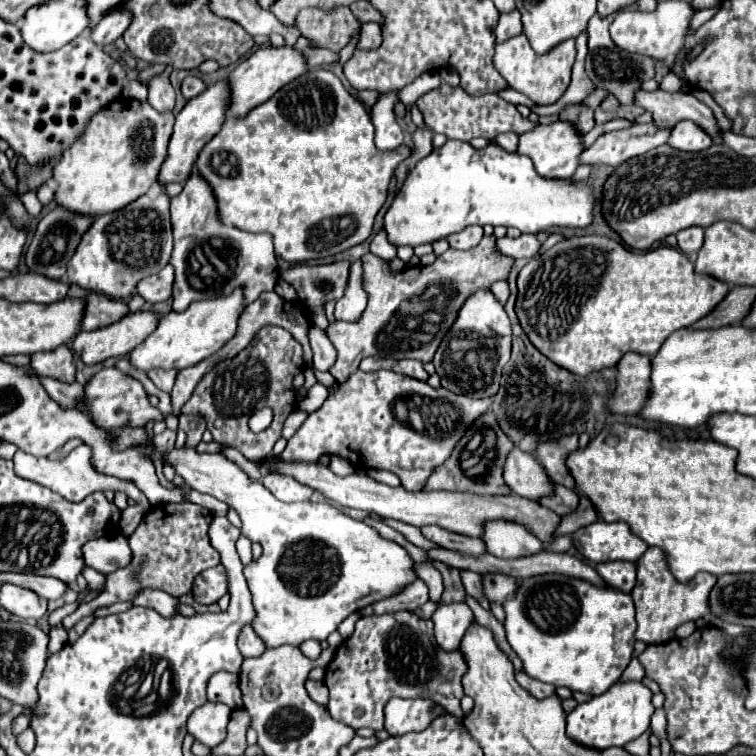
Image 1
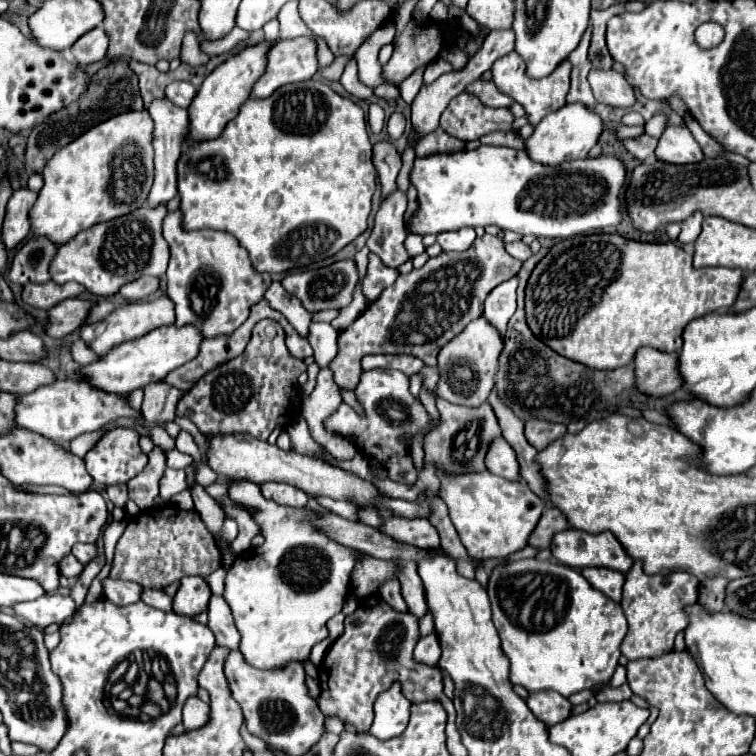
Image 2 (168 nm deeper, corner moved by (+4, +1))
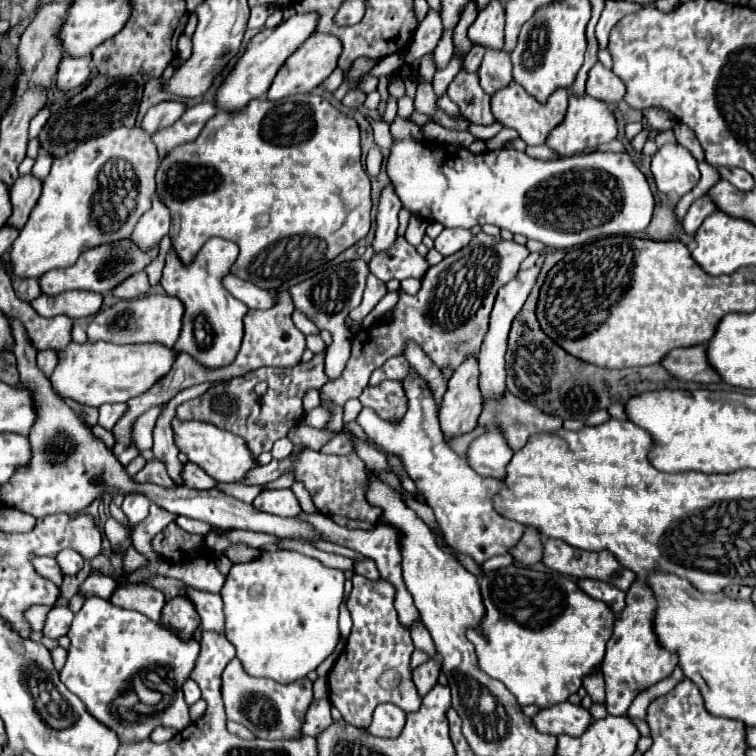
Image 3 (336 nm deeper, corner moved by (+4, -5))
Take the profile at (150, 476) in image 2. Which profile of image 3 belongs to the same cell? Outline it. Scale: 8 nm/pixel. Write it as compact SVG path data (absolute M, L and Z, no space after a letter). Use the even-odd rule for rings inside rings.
M128 493L122 503L122 511L126 513L132 527L148 517L148 507L150 507L150 499L144 493Z

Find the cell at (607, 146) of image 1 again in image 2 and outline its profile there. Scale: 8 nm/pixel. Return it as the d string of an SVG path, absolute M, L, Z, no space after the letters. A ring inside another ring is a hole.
M646 133L640 135L640 137L636 137L636 139L626 139L626 141L624 141L626 149L628 149L636 159L640 159L640 161L646 161L646 159L650 159L650 157L654 155L656 143L658 143L658 139L650 137L650 135L646 135Z

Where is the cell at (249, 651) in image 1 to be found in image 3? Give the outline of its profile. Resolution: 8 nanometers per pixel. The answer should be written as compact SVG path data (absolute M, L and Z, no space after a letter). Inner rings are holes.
M186 587L186 595L198 609L204 631L224 633L224 613L222 613L222 597L214 593L202 593Z

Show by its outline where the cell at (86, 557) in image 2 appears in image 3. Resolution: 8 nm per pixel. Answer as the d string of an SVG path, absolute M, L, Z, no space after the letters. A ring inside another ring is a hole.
M64 549L64 551L60 551L58 557L56 557L56 561L58 561L60 569L64 571L64 575L78 573L78 571L82 569L82 565L84 565L84 557L82 557L78 551L74 551L74 549Z

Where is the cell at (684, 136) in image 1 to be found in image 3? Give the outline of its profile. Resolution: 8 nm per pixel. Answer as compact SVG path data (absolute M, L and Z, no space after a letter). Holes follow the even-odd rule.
M666 143L652 159L652 175L662 193L688 193L700 179L698 161L678 143Z

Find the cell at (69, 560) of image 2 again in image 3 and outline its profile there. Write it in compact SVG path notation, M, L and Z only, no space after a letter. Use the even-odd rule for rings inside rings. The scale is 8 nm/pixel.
M36 557L34 559L34 569L42 575L42 577L46 577L46 579L50 579L54 585L62 585L62 581L64 581L64 573L62 573L62 569L60 569L60 565L56 565L56 559L52 559L52 557Z

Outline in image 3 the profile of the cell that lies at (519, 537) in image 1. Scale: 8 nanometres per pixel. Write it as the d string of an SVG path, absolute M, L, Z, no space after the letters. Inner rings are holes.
M412 369L410 375L404 379L404 389L408 397L408 413L398 425L380 419L372 409L366 407L362 407L362 411L358 413L356 423L380 449L402 457L408 475L414 479L416 487L424 493L444 533L444 539L452 549L470 555L478 565L482 565L494 555L510 553L510 549L522 539L526 525L518 525L516 521L506 521L506 517L494 513L494 493L502 489L502 481L474 473L468 461L458 457L442 441L442 431L438 425L438 415L432 395L424 385L424 381L420 381Z

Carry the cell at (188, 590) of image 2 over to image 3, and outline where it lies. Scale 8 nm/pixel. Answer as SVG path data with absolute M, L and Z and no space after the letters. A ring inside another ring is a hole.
M180 595L164 605L160 623L178 637L190 639L200 625L200 617L198 611L194 609L194 603L186 595Z

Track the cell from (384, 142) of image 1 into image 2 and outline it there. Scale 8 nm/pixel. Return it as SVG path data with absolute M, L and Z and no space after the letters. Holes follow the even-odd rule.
M380 141L374 145L374 167L378 171L378 179L382 185L382 199L390 197L396 191L396 177L400 173L402 161L394 143Z

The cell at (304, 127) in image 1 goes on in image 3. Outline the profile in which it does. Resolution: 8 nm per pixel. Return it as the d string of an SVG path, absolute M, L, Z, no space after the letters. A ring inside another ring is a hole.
M292 95L286 99L278 99L278 101L266 101L266 99L254 99L248 103L248 107L240 113L226 113L226 111L218 111L202 129L202 133L184 145L178 145L176 149L172 149L168 153L168 157L160 163L158 173L156 173L156 189L158 189L158 197L168 205L170 213L172 213L172 225L170 225L170 239L172 245L178 253L178 257L186 263L192 259L192 255L198 253L198 249L204 245L206 239L210 237L222 237L222 239L230 239L240 247L240 255L236 259L236 263L232 265L232 273L236 277L242 277L244 281L250 281L262 289L270 289L274 291L276 287L280 287L284 281L312 271L322 263L332 261L334 257L338 257L342 251L346 251L348 247L352 247L354 243L358 243L362 237L366 237L366 233L370 231L370 177L364 171L362 163L360 163L360 129L358 123L344 115L342 111L338 111L336 107L332 107L324 97L320 95Z

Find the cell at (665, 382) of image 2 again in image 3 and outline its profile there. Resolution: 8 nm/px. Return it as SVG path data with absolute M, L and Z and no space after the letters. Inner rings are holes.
M704 345L674 349L660 361L660 365L678 381L696 381L696 383L718 381L718 375L706 363Z

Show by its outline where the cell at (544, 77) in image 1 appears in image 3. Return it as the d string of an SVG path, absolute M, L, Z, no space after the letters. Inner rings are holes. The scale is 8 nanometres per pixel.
M510 81L510 85L506 85L506 89L498 89L498 93L494 93L492 97L492 113L496 117L496 121L500 121L504 127L512 127L518 131L520 139L526 145L542 145L548 137L548 133L564 119L564 113L568 109L568 91L566 89L558 89L558 93L554 93L554 97L550 97L550 101L546 101L546 105L538 105L538 101L534 101L534 97L530 97L526 93L526 89L522 89L522 85L518 85L516 81Z

